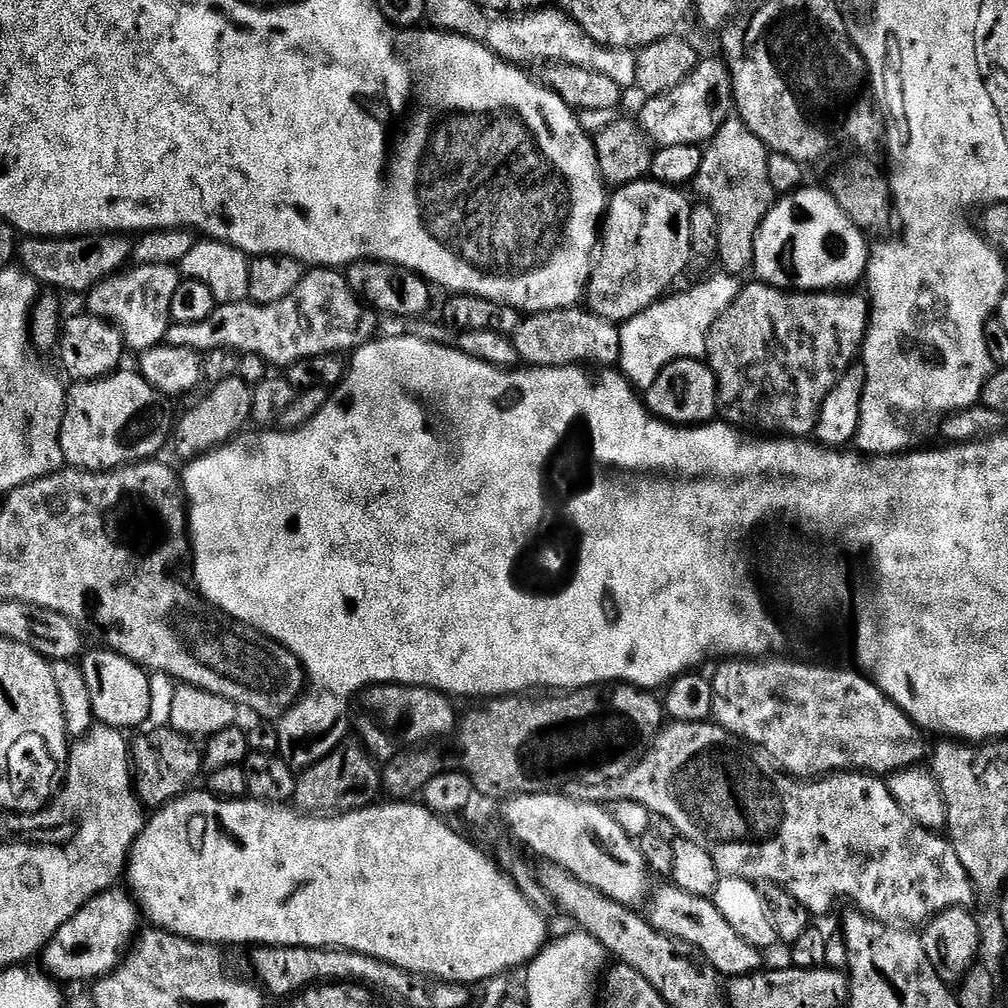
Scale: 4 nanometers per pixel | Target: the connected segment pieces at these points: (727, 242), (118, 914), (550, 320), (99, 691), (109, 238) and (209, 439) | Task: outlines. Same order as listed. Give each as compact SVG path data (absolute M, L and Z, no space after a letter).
M729 118L716 131L715 138L704 148L699 179L695 181L694 188L700 191L699 199L710 205L714 214L718 214L718 226L720 227L718 264L723 271L729 272L732 276L743 277L744 272L753 271L756 262L756 235L766 214L778 199L778 194L770 182L769 155L770 149L764 144L762 138L752 132L750 126L739 118Z
M113 886L95 896L90 902L86 902L86 906L82 906L82 910L78 910L78 914L74 914L74 918L70 918L70 922L66 922L66 926L62 926L58 934L54 934L54 938L45 946L42 953L44 959L42 968L47 975L60 982L65 982L64 980L95 982L102 976L109 976L117 968L128 949L132 947L141 927L140 920L142 921L142 913L135 899L123 887L121 888Z
M580 306L525 315L511 339L519 359L533 368L567 364L612 366L620 359L619 327Z
M111 650L103 651L89 651L80 664L82 674L86 678L86 687L90 690L90 702L94 705L97 721L121 730L136 727L139 729L147 725L148 715L152 712L152 684L148 681L149 673L122 654Z
M98 232L91 236L67 238L33 236L21 239L18 244L18 260L24 271L36 279L37 285L44 287L45 284L48 287L45 289L55 290L57 293L87 294L107 276L114 276L117 272L127 269L133 256L133 237L123 232Z
M239 375L226 378L222 382L212 384L209 396L204 396L184 417L174 424L174 448L184 462L215 452L224 444L229 444L245 431L252 419L252 384L240 380Z

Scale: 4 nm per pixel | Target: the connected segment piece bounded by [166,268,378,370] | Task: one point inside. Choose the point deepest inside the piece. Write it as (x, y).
(323, 315)

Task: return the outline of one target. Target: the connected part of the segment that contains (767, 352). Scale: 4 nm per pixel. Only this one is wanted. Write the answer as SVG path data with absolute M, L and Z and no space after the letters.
M745 283L741 287L738 298L734 298L718 322L714 322L706 338L706 363L716 379L716 395L723 419L748 430L769 428L772 431L769 433L783 434L788 438L811 437L816 431L822 402L826 402L830 390L834 390L846 370L861 355L868 333L869 297L859 296L856 290L805 292L755 283Z

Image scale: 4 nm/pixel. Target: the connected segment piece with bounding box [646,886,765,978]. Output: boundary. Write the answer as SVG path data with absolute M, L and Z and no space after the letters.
M675 886L658 892L655 893L656 901L655 896L651 901L652 909L646 912L648 923L653 924L660 932L665 932L667 936L694 946L716 967L721 977L745 976L765 967L765 953L746 942L746 938L742 938L742 934L738 934L738 930L734 930L734 926L730 926L726 918L722 918L715 899L695 896Z

